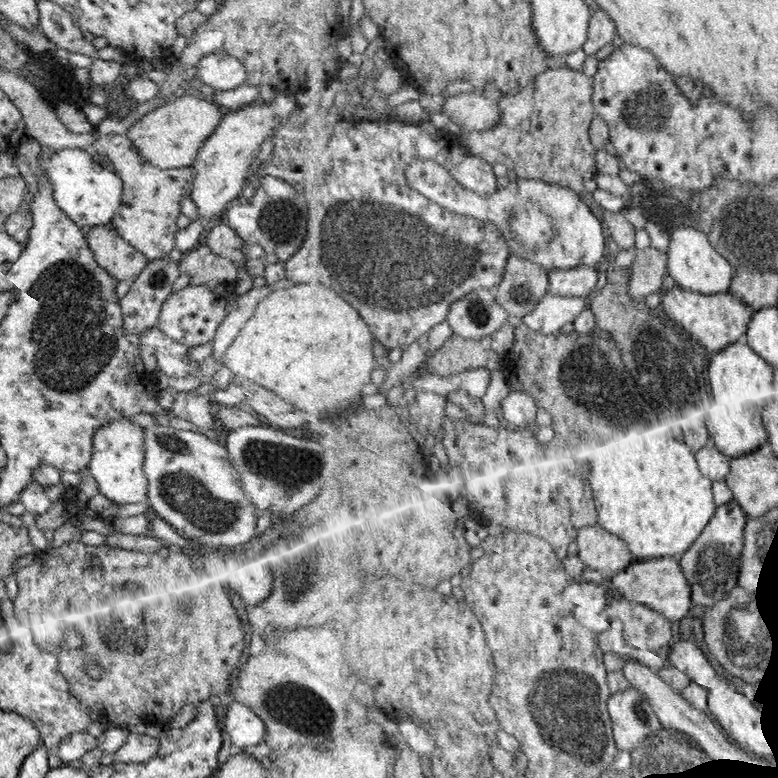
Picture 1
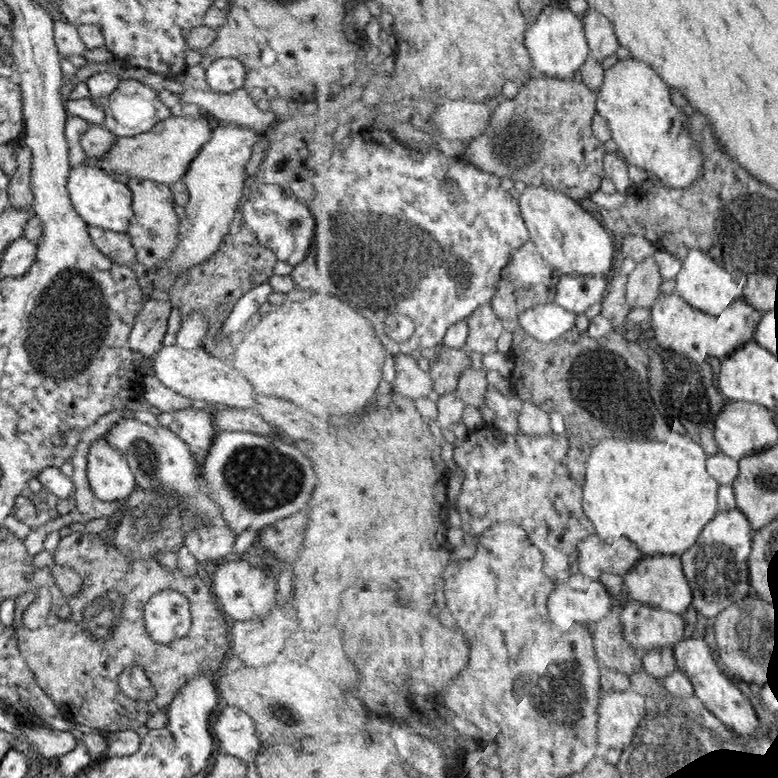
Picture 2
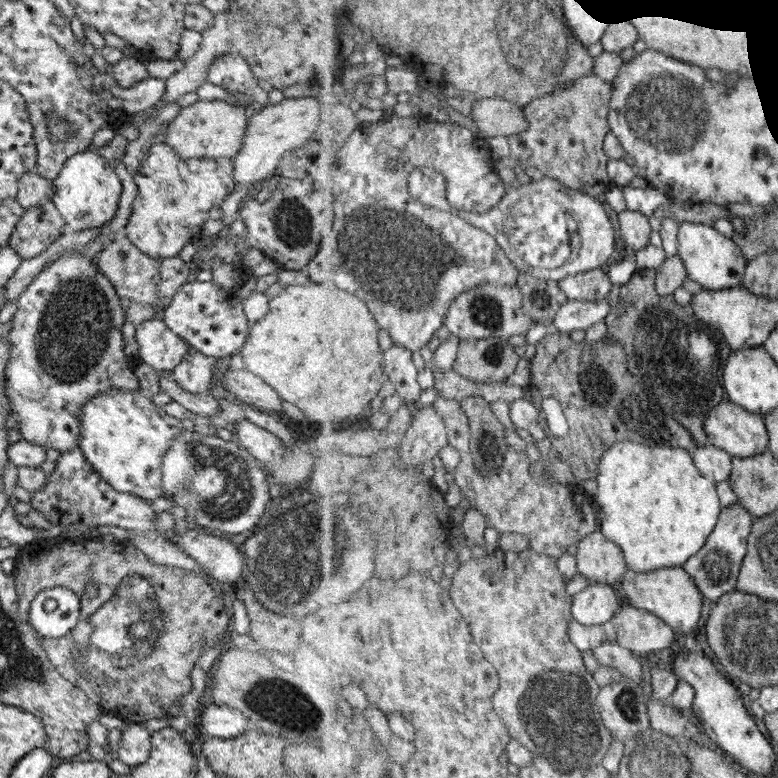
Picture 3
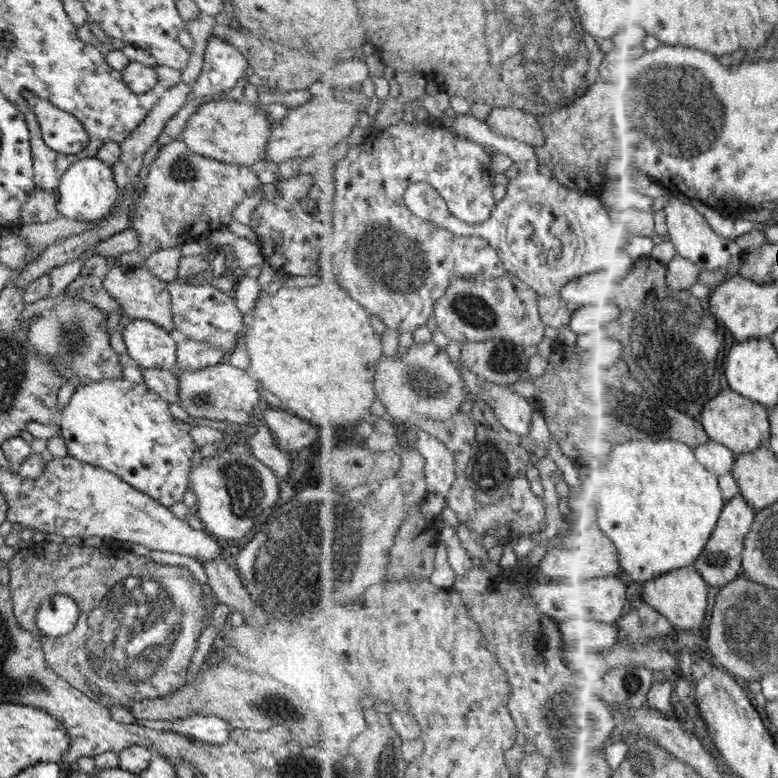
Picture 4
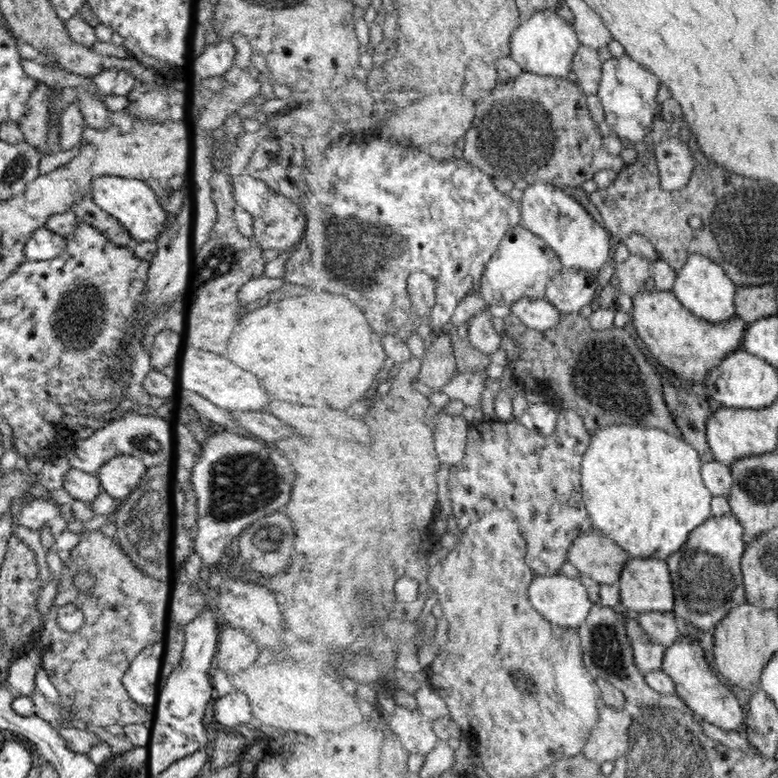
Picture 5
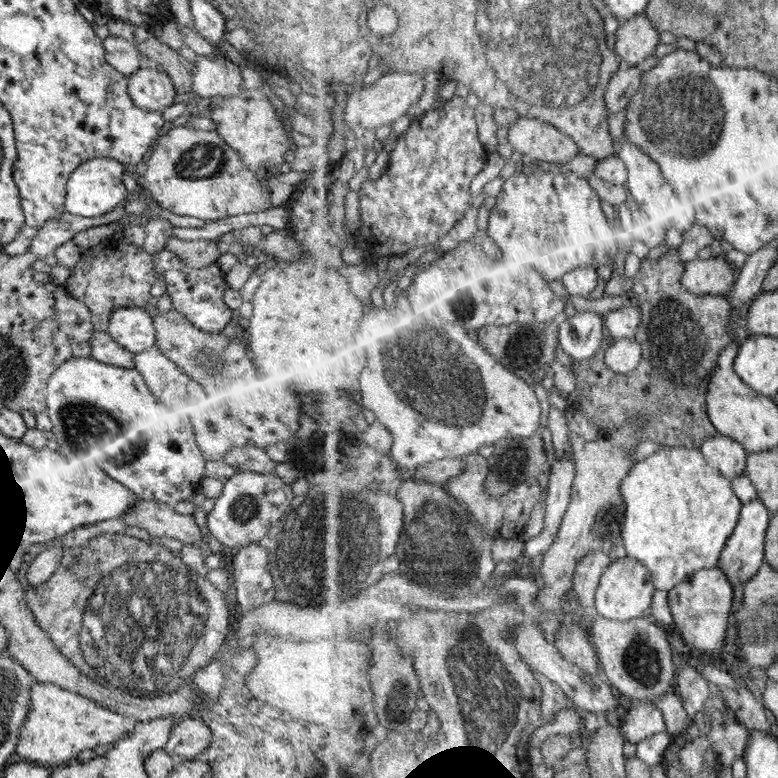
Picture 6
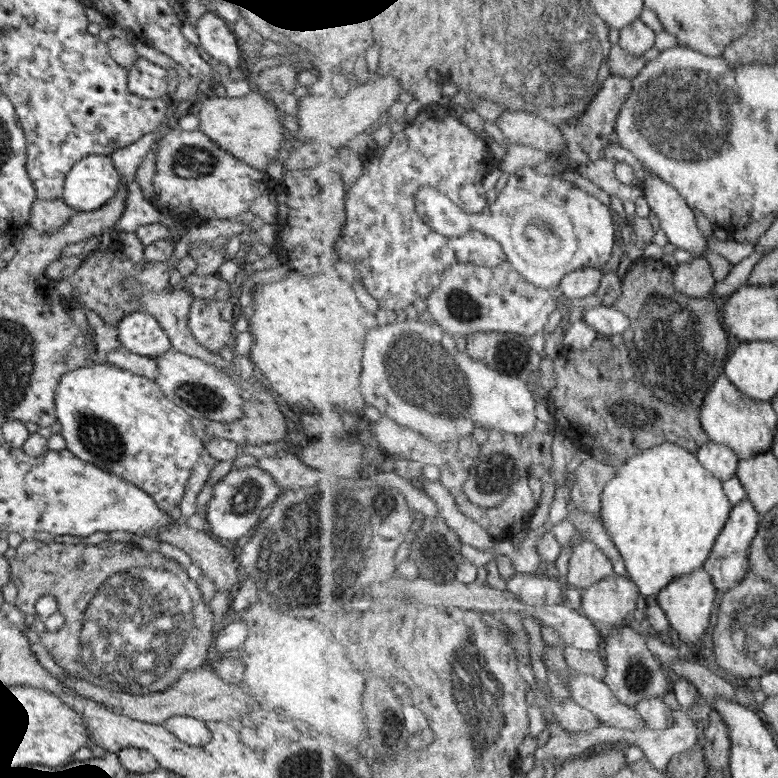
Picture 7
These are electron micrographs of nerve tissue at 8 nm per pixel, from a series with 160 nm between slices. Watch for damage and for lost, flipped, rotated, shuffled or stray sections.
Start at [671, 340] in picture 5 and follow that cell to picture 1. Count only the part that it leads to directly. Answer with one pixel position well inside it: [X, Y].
[716, 322]

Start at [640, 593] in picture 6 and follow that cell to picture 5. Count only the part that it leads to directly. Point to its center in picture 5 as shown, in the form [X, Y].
[565, 601]

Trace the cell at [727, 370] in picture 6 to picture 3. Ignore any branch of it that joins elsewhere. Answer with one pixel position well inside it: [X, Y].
[743, 434]

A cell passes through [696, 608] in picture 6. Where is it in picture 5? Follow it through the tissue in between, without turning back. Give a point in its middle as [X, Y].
[646, 584]

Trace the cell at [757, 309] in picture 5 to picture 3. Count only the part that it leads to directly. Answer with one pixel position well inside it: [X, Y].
[774, 276]

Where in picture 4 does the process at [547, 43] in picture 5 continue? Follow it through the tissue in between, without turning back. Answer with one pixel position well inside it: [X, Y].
[602, 8]

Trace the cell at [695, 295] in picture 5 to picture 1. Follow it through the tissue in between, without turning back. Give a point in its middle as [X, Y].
[693, 263]

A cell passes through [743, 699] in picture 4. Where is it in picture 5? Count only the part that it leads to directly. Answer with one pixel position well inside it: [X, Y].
[687, 664]

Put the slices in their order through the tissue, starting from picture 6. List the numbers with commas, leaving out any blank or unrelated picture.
6, 7, 4, 3, 1, 2, 5

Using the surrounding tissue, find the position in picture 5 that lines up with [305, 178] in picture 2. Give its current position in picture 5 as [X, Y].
[299, 171]

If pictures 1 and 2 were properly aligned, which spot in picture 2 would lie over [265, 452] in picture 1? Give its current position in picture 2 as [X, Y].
[258, 452]

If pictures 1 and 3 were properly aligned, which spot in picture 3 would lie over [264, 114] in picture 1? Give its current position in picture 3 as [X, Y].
[277, 117]

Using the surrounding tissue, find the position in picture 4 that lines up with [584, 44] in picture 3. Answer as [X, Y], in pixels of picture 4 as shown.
[584, 49]

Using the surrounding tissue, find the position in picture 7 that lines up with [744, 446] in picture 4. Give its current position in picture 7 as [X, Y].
[744, 451]

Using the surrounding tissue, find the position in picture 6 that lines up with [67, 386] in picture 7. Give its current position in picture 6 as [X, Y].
[62, 388]

